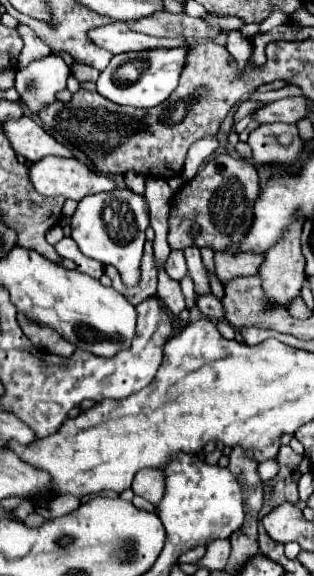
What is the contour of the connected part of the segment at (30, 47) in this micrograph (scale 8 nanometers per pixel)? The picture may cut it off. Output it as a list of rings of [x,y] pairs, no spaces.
[[[18,25],[18,31],[20,31],[22,39],[24,39],[24,49],[22,49],[20,57],[18,57],[18,63],[16,63],[17,70],[28,67],[28,63],[32,63],[34,59],[42,59],[42,57],[52,53],[50,45],[44,43],[32,29],[28,29],[28,27],[22,29],[22,25]]]

